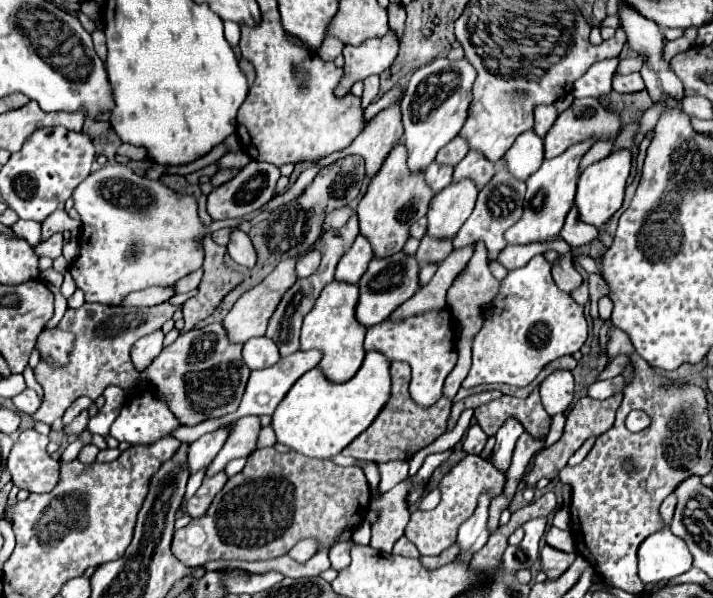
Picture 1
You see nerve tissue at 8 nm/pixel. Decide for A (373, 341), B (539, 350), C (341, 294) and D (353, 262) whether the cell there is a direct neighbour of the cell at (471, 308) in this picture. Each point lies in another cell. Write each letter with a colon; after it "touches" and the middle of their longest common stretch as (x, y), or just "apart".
A: touches (455, 348)
B: touches (470, 354)
C: apart
D: apart

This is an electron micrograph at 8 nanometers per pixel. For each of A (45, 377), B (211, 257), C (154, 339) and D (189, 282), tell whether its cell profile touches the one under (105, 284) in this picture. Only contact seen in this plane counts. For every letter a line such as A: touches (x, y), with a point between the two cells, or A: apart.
A: touches (103, 303)
B: touches (202, 248)
C: apart
D: touches (185, 275)

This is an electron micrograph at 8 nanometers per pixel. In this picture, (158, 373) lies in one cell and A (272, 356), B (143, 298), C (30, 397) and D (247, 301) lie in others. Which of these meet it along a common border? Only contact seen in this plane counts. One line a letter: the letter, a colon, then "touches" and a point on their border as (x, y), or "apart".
A: touches (243, 359)
B: apart
C: apart
D: touches (227, 337)

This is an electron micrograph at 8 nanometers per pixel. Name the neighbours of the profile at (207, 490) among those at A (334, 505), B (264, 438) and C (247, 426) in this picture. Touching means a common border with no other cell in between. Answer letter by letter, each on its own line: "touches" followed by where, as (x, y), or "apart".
A: touches (211, 501)
B: apart
C: touches (215, 474)

